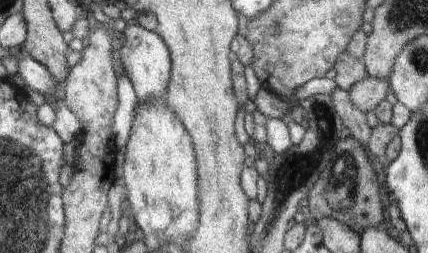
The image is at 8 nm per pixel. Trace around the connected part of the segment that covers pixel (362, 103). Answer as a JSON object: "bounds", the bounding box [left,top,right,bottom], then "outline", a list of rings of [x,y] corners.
{"bounds":[348,75,389,114],"outline":[[[367,75],[348,92],[351,103],[365,114],[367,111],[375,111],[375,107],[385,99],[389,89],[389,82],[385,79],[375,79]]]}

